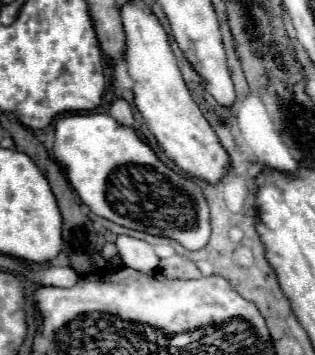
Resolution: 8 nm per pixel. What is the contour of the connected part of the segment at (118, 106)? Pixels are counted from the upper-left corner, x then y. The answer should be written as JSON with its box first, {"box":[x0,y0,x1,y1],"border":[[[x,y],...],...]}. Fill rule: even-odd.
{"box":[110,100,134,126],"border":[[[114,100],[112,102],[112,106],[110,106],[110,116],[112,118],[116,118],[120,124],[124,124],[124,126],[132,126],[132,122],[134,122],[134,114],[132,114],[132,108],[130,108],[130,104],[126,102],[126,100]]]}

